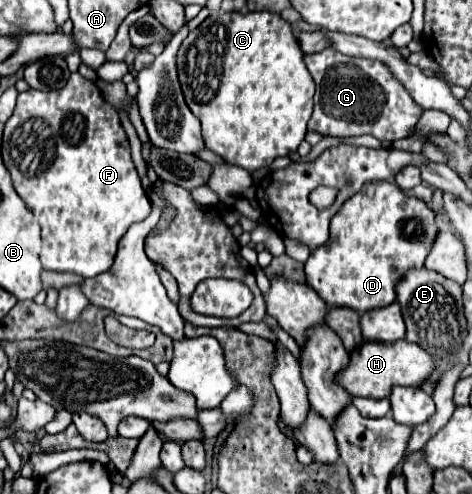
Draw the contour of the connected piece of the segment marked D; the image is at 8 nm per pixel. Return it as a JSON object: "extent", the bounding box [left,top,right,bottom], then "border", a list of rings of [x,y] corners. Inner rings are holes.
{"extent":[305,181,435,313],"border":[[[387,181],[369,183],[333,215],[331,239],[305,263],[305,283],[329,307],[349,307],[357,313],[381,309],[395,301],[395,285],[405,271],[423,267],[435,235],[435,213],[423,201]],[[367,189],[373,189],[373,197]]]}

